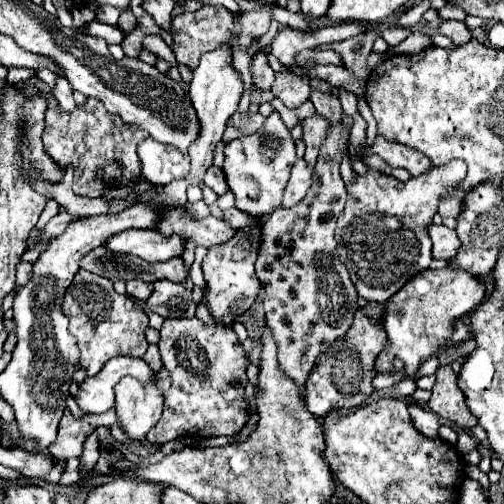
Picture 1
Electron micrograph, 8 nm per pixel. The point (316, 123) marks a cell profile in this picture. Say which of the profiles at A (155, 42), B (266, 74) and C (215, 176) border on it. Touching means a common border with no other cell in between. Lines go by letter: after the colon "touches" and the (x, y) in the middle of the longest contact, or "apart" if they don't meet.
A: apart
B: apart
C: apart

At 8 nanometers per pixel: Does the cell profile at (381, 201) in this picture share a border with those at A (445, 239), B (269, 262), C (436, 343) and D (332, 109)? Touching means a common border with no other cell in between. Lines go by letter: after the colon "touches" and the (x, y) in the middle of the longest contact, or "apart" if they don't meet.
A: touches (430, 240)
B: touches (336, 244)
C: touches (406, 282)
D: apart

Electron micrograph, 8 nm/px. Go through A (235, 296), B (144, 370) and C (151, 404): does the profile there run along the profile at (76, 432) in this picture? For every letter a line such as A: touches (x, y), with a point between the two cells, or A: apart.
A: apart
B: touches (98, 413)
C: touches (116, 415)

